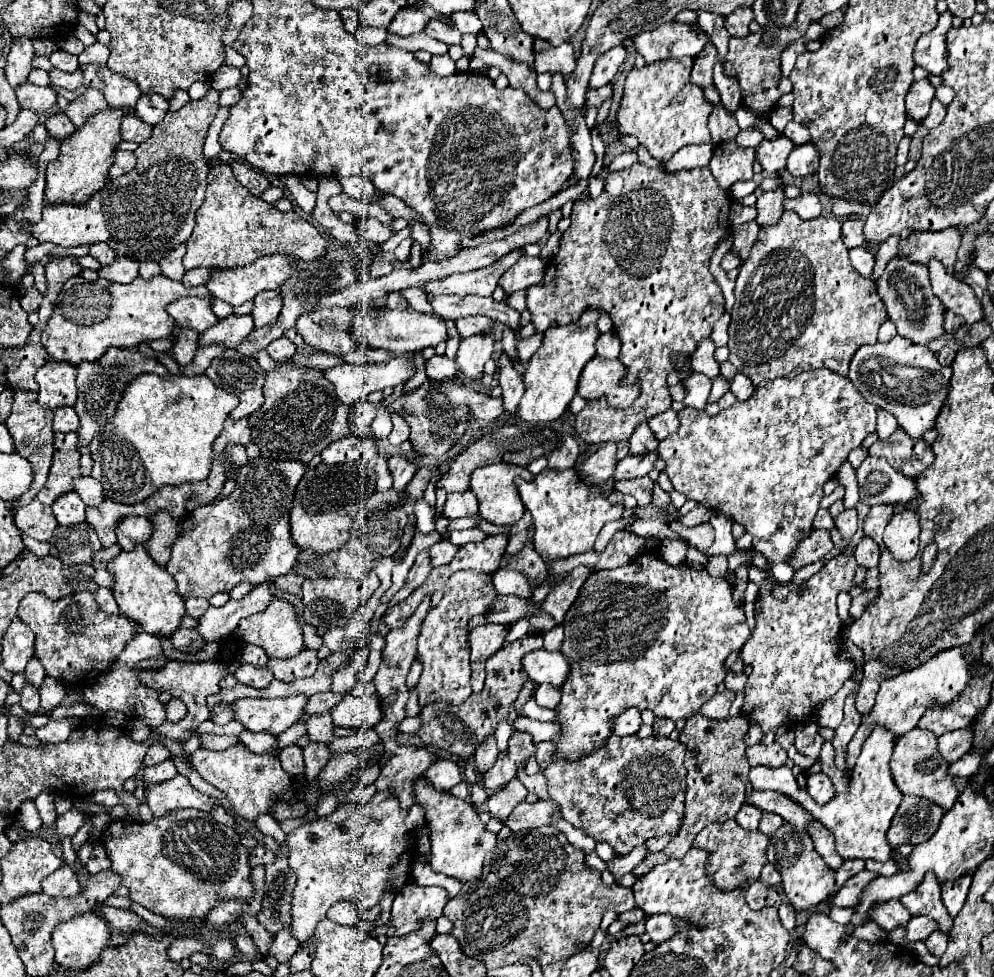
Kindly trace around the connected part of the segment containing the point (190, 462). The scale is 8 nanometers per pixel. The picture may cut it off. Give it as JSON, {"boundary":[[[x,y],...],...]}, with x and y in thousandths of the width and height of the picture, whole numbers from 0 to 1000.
{"boundary":[[[160,361],[159,368],[171,379],[169,387],[157,383],[139,383],[129,395],[117,416],[117,424],[105,434],[105,440],[93,448],[89,461],[95,471],[93,489],[97,489],[105,506],[117,514],[141,514],[165,495],[199,493],[209,487],[213,473],[213,452],[223,442],[223,432],[239,416],[239,407],[215,395],[209,385],[183,385],[179,373],[167,361]]]}

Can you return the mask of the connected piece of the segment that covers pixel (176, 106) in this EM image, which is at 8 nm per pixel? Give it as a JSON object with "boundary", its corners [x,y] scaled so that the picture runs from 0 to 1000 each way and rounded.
{"boundary":[[[177,92],[177,94],[175,94],[175,98],[169,102],[169,106],[171,106],[171,111],[169,111],[169,113],[173,113],[173,115],[181,113],[189,102],[191,102],[191,100],[189,100],[187,92]]]}

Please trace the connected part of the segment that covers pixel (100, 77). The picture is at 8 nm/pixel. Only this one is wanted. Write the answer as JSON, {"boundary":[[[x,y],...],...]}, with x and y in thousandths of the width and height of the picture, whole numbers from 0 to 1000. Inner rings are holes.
{"boundary":[[[89,66],[89,68],[80,68],[85,74],[85,86],[91,90],[97,90],[105,96],[109,108],[113,111],[123,111],[125,115],[135,115],[137,104],[141,102],[141,90],[113,74],[109,68],[97,68],[97,66]]]}

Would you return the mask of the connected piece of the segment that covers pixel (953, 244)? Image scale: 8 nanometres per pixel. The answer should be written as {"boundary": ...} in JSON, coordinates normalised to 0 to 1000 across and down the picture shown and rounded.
{"boundary":[[[954,233],[946,237],[918,237],[911,246],[905,248],[903,262],[926,270],[932,270],[936,264],[942,264],[954,274],[954,278],[958,278],[966,246],[968,237],[964,233]]]}

